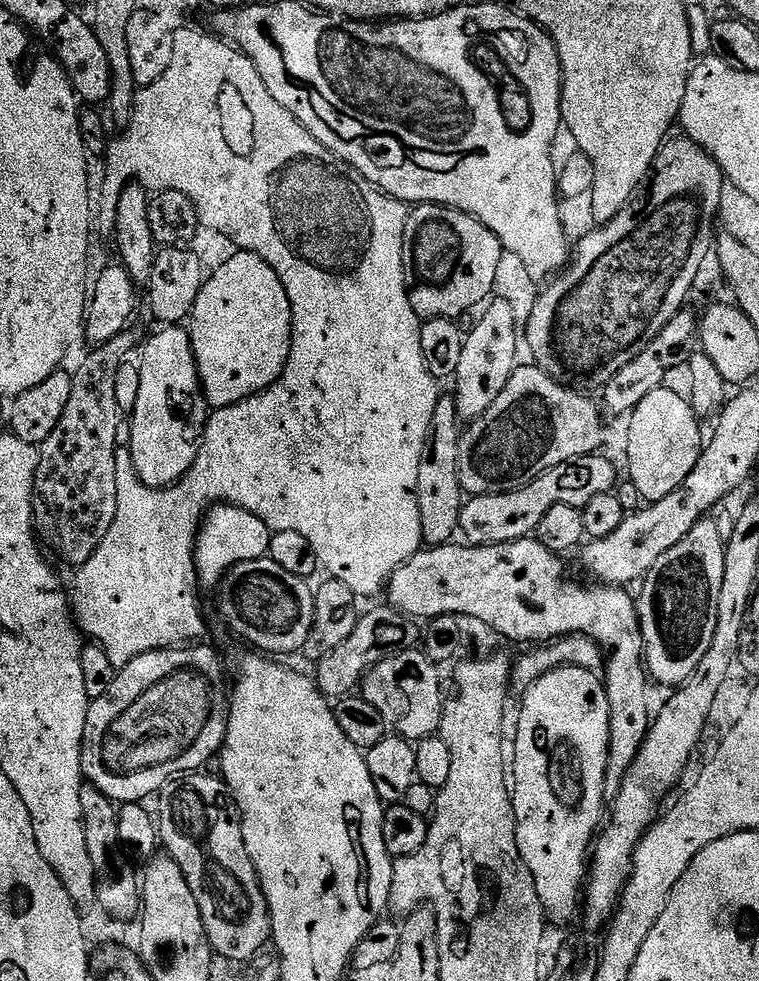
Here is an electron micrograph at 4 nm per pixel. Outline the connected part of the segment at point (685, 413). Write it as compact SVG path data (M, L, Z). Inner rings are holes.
M663 386L647 394L626 420L628 421L628 474L626 476L637 487L641 501L648 504L666 498L666 494L684 485L706 443L705 433L700 433L701 417L696 415L691 403L685 397L683 400L678 393L671 392L669 388Z

